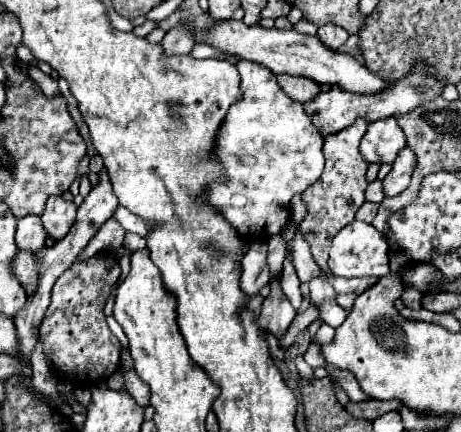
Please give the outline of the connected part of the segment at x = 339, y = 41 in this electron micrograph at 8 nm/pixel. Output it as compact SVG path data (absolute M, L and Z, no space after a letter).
M327 23L327 25L319 27L317 37L321 37L321 43L323 43L323 45L329 45L331 49L339 49L339 47L347 41L349 33L347 33L343 27L337 27L337 25L333 25L333 23Z

